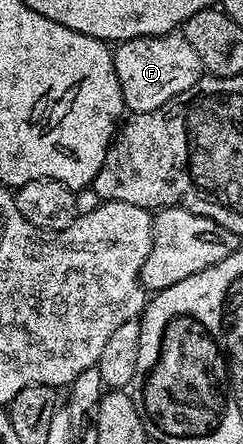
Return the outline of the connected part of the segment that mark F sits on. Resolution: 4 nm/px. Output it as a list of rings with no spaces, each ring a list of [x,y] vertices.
[[[180,31],[122,40],[113,48],[113,61],[119,90],[123,90],[123,102],[130,113],[160,110],[183,90],[191,90],[203,75],[199,54],[195,54],[191,42]]]

